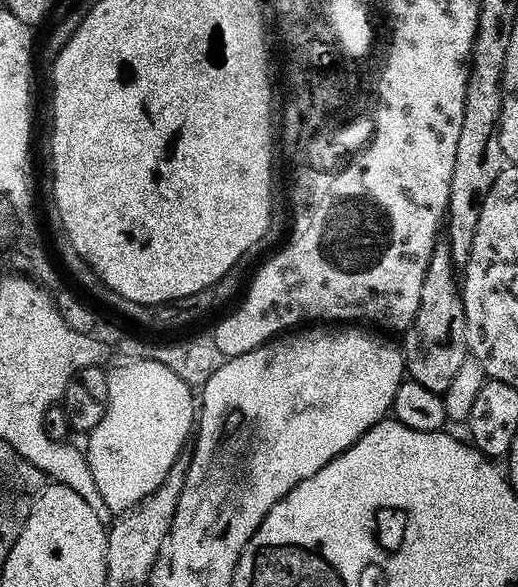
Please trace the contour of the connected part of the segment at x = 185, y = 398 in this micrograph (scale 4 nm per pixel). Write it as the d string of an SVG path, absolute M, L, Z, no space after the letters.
M127 359L119 364L119 368L106 372L110 401L104 418L88 433L90 473L96 478L103 505L109 511L111 508L114 514L128 512L157 491L181 448L191 439L192 429L196 424L195 393L168 366L158 361L142 359Z

